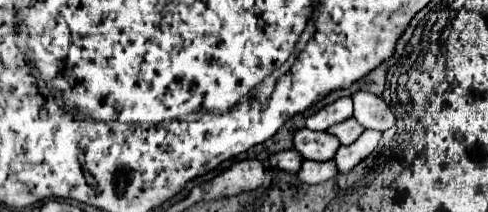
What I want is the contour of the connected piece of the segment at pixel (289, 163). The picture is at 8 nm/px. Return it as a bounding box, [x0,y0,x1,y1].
[268,149,302,173]

